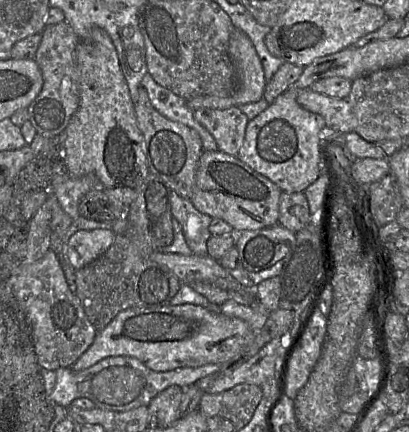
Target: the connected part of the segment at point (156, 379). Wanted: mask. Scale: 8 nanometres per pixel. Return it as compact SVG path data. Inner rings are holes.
M111 356L100 360L86 370L74 371L71 367L60 368L56 371L41 369L41 374L45 392L53 403L69 409L75 399L87 398L100 409L125 412L141 406L148 407L151 400L168 387L192 386L199 379L218 373L220 367L220 364L207 364L201 367L156 372L134 357Z

